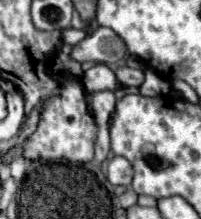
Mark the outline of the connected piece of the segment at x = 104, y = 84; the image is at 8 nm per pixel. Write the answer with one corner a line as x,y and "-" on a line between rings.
94,64
92,68
88,68
82,76
82,82
90,94
100,92
100,90
112,90
114,92
114,90
122,88
114,70
108,68
106,64

